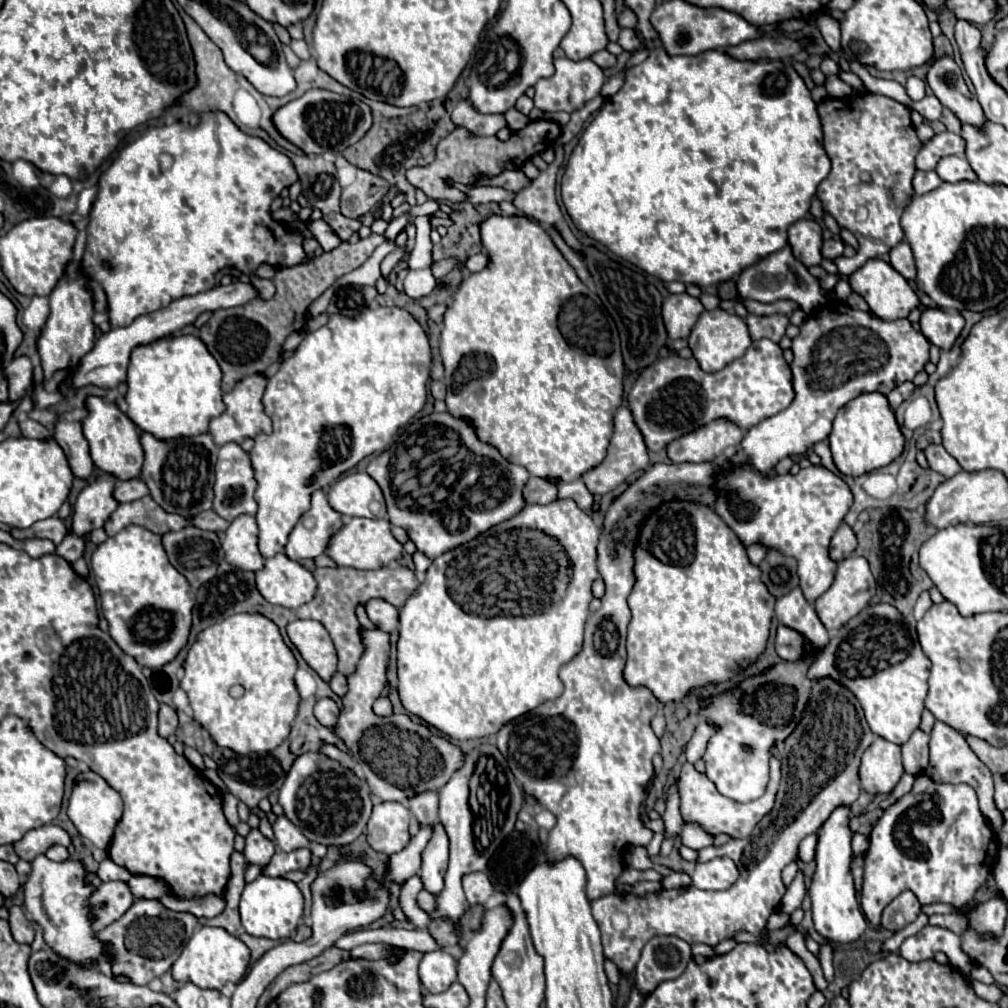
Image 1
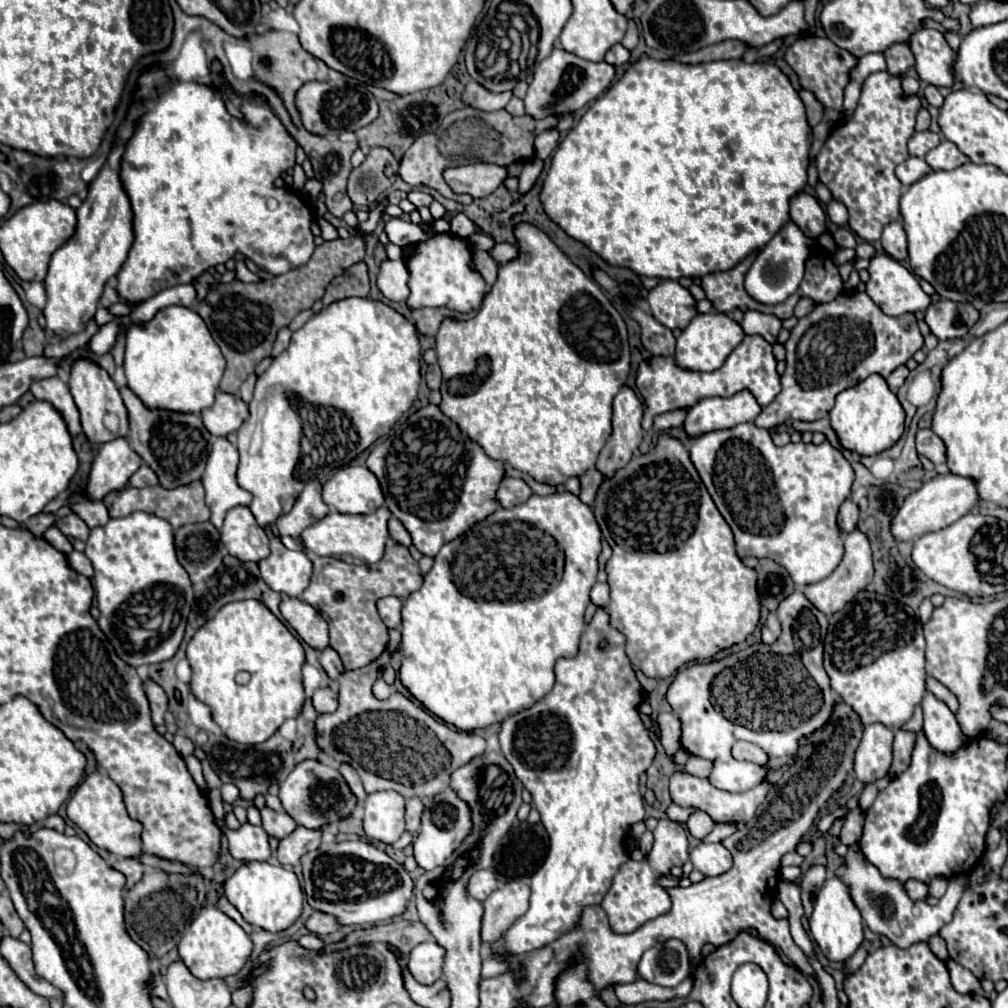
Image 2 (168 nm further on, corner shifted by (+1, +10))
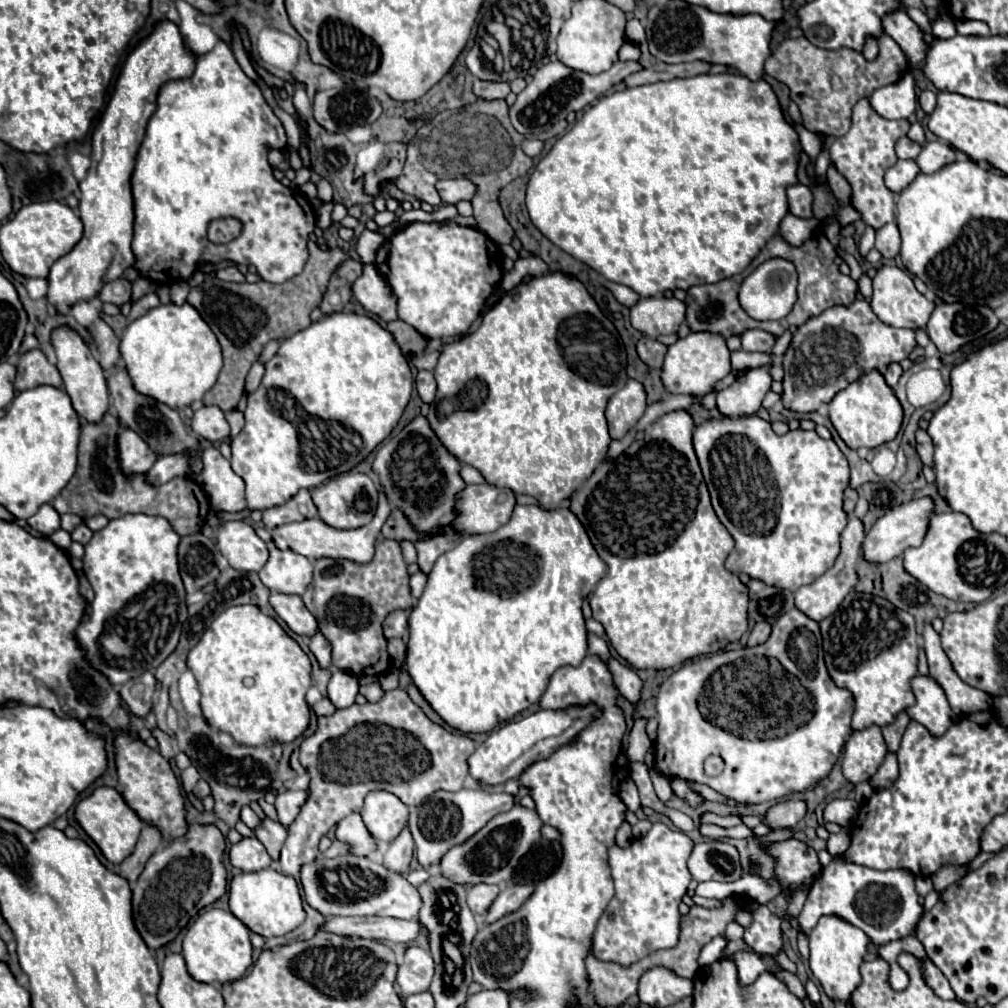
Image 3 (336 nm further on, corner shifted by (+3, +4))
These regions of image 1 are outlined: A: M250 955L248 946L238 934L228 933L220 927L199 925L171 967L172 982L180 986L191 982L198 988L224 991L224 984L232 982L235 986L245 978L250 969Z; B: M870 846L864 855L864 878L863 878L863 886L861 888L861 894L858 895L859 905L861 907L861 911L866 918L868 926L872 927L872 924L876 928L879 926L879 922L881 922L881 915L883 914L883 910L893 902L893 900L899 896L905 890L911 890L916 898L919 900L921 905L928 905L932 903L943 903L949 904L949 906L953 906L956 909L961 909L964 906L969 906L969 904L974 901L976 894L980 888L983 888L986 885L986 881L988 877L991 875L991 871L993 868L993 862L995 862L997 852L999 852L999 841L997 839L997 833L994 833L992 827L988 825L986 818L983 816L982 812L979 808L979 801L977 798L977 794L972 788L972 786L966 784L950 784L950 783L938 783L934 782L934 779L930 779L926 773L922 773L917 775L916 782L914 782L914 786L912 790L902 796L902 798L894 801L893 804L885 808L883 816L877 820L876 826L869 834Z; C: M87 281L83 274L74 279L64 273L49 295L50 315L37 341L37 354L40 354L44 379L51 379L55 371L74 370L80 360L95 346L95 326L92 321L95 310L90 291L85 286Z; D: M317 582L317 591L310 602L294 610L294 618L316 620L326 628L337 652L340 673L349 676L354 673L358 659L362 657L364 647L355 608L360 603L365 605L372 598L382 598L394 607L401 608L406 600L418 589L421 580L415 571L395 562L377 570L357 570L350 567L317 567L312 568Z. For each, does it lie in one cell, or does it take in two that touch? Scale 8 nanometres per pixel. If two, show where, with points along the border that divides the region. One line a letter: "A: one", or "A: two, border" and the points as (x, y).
A: one
B: one
C: one
D: one

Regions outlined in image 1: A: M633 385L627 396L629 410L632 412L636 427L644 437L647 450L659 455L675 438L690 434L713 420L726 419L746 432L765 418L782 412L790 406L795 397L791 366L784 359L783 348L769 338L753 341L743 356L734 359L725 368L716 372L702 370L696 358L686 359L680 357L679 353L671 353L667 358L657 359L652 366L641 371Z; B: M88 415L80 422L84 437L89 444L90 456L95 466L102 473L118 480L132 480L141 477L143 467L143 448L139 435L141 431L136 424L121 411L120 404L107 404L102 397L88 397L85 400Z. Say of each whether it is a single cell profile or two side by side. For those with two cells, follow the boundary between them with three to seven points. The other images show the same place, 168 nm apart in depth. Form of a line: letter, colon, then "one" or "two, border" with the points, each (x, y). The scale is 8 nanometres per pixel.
A: one
B: one

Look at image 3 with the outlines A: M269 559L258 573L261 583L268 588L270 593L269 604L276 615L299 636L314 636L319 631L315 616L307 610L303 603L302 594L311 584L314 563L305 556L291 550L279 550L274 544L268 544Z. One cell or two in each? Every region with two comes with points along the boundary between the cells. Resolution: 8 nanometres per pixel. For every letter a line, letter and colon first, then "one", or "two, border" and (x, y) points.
A: two, border (271, 592), (295, 593), (301, 597)

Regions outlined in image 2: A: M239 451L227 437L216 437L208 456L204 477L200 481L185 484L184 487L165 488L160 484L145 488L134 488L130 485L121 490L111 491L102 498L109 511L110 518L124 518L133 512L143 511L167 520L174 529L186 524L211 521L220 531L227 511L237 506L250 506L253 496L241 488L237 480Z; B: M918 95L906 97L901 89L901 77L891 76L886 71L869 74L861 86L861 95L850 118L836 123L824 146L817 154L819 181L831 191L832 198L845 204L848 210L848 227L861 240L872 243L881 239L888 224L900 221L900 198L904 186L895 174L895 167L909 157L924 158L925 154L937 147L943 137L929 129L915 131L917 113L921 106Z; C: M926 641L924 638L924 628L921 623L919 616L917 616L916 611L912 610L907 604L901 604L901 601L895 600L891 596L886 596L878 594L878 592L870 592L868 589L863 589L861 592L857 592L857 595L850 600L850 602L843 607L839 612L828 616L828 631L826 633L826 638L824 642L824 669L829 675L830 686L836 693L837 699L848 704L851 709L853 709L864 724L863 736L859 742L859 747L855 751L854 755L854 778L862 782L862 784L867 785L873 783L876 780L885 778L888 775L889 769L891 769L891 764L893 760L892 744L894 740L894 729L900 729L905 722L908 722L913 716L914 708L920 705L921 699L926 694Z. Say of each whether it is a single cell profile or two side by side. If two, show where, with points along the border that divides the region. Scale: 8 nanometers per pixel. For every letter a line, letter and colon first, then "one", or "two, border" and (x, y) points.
A: two, border (200, 481), (205, 494), (205, 503), (210, 512), (210, 520)
B: two, border (916, 131), (906, 144), (907, 152), (910, 156)
C: two, border (864, 726), (869, 723), (879, 722), (893, 729)

